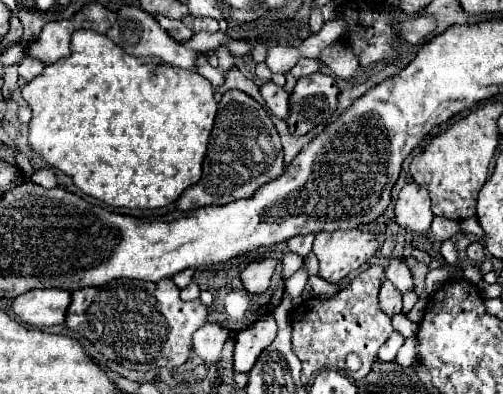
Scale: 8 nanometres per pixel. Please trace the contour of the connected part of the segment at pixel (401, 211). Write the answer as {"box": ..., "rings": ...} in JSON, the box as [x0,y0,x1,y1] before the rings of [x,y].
{"box":[395,184,433,232],"rings":[[[405,184],[395,204],[395,224],[413,232],[427,232],[433,220],[429,192],[417,184]]]}

